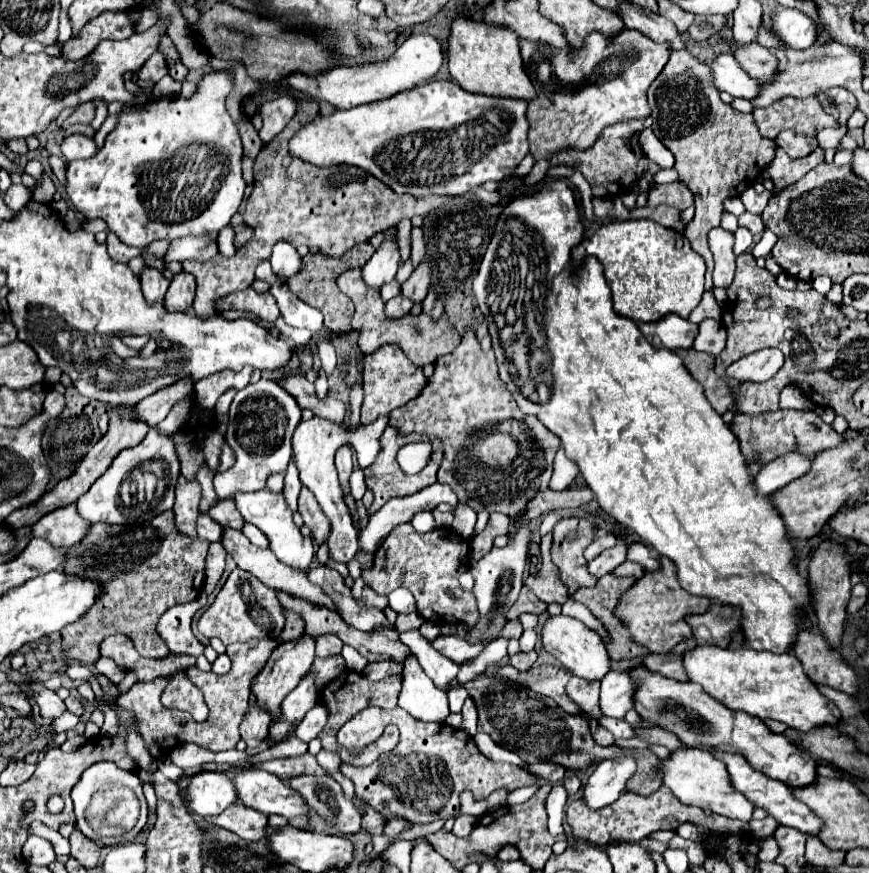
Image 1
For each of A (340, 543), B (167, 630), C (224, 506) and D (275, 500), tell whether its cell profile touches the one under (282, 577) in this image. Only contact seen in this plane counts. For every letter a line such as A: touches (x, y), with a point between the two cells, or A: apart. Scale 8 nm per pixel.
A: apart
B: apart
C: touches (231, 527)
D: touches (283, 562)

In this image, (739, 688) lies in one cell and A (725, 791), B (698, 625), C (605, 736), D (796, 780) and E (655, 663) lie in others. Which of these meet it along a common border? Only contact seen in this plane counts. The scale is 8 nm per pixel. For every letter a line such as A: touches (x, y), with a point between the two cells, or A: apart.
A: apart
B: touches (713, 644)
C: apart
D: touches (724, 704)
E: touches (685, 668)

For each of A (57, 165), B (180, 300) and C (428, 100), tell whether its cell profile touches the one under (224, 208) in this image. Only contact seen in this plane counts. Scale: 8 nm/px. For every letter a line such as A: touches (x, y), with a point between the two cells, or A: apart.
A: touches (65, 175)
B: apart
C: apart

